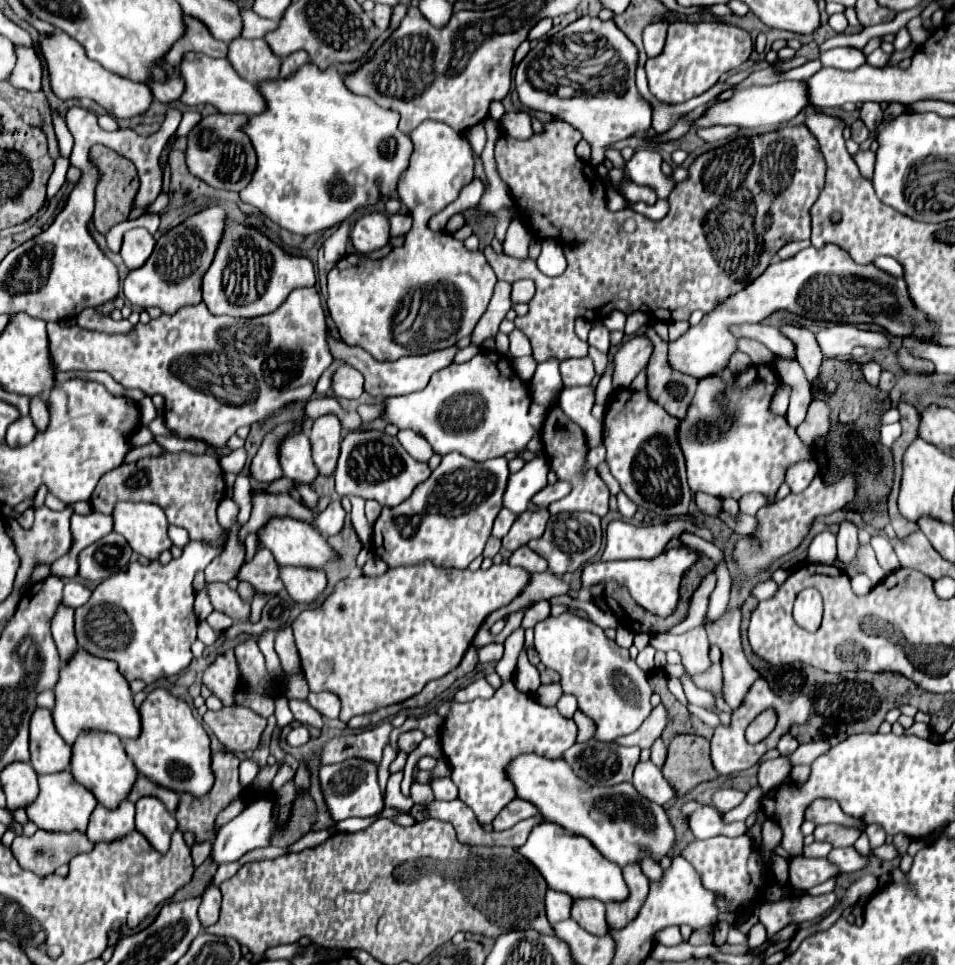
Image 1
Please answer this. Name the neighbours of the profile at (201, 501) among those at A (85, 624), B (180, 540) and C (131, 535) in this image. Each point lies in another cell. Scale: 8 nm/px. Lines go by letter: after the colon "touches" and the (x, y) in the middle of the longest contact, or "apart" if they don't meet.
A: touches (209, 542)
B: touches (184, 529)
C: touches (147, 502)

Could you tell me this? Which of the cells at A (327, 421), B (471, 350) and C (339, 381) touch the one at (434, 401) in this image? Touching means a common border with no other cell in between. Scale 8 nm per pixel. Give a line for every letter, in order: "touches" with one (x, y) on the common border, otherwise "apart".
A: apart
B: touches (475, 355)
C: apart

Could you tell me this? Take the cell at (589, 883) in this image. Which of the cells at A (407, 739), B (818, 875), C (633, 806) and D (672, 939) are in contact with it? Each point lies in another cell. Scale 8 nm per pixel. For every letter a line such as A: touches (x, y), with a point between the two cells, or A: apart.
A: apart
B: apart
C: touches (588, 841)
D: apart

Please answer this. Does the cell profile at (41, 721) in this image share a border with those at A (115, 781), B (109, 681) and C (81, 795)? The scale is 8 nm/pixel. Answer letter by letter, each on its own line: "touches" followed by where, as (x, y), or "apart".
A: touches (70, 758)
B: touches (61, 737)
C: touches (54, 773)

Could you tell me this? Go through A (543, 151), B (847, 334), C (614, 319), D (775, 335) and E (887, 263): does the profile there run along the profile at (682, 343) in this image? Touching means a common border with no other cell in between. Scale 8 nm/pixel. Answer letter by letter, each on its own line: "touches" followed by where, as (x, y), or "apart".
A: touches (742, 288)
B: touches (843, 322)
C: apart
D: touches (751, 337)
E: touches (887, 273)

